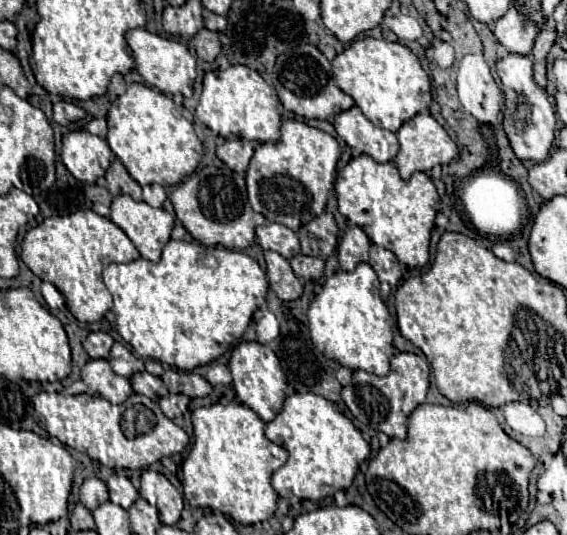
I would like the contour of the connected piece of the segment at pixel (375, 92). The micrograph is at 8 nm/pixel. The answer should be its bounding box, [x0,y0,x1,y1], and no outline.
[332,36,432,132]

